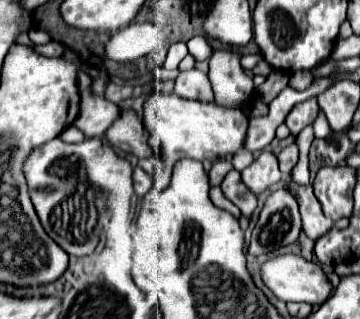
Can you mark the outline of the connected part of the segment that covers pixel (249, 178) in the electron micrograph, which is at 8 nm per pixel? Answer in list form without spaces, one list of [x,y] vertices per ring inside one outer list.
[[[263,150],[259,158],[251,166],[247,166],[243,172],[243,182],[255,192],[261,194],[267,186],[273,186],[281,180],[281,170],[277,166],[277,156],[269,150]]]

